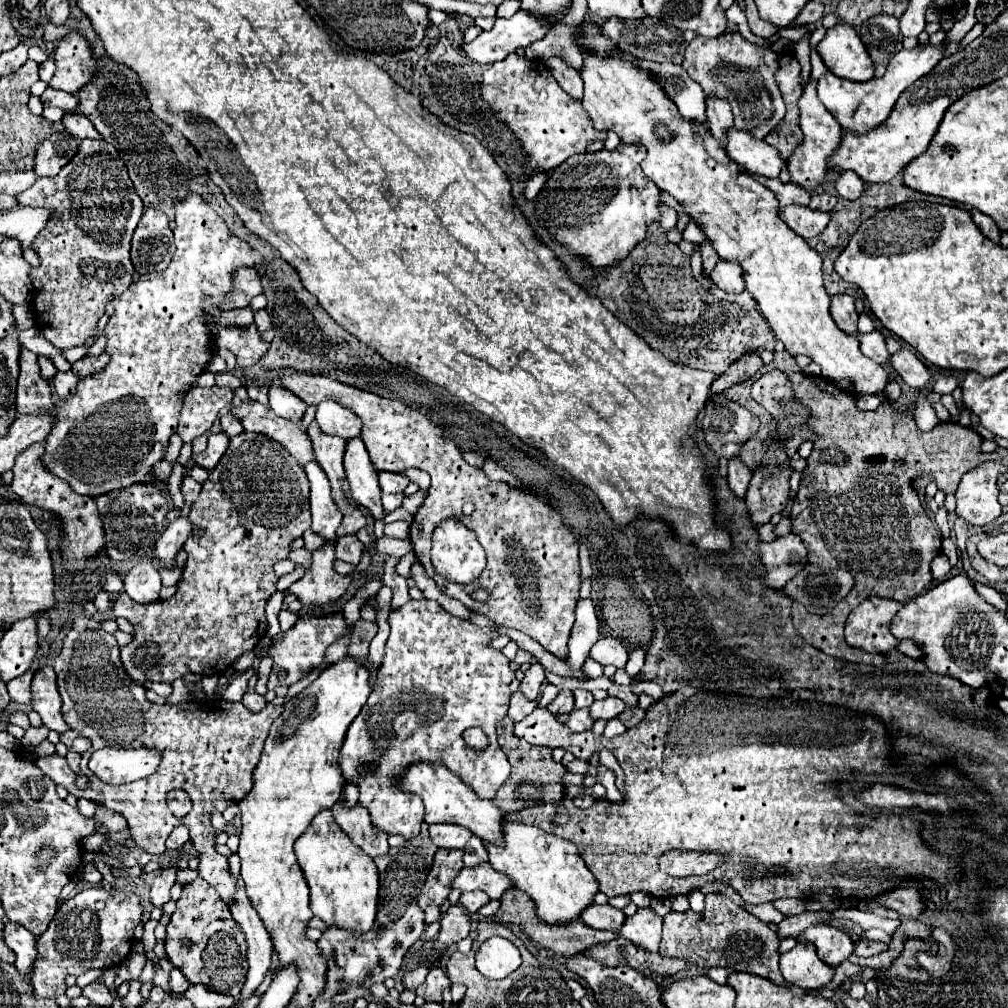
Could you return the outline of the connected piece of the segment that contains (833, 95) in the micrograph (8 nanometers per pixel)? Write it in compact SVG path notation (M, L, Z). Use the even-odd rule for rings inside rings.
M927 44L927 46L917 46L913 50L905 50L905 48L899 50L887 64L885 74L881 78L871 78L869 82L851 82L831 72L825 72L817 82L819 100L837 118L843 130L853 134L867 134L887 120L887 114L891 114L899 94L907 90L907 86L911 86L915 80L929 74L929 70L933 70L933 66L941 58L943 58L943 48L935 48Z

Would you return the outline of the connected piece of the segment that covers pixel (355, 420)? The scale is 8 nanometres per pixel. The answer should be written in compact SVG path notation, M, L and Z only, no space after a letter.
M321 402L317 406L317 412L315 412L315 422L319 424L319 428L325 432L325 434L333 434L333 436L341 436L341 438L355 438L359 436L361 432L361 422L359 422L359 416L353 414L351 410L343 408L341 404L337 402Z

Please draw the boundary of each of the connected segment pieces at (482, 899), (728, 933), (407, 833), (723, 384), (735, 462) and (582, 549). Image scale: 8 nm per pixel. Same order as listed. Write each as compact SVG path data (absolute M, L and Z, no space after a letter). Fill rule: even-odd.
M475 890L475 892L463 892L461 894L461 906L467 910L467 912L477 912L481 906L485 906L489 902L487 894L481 892L481 890Z
M709 894L711 896L711 914L705 910L697 914L693 910L687 912L669 912L663 918L663 940L659 954L669 958L683 958L689 964L699 968L727 966L737 972L749 972L763 978L769 978L775 984L787 986L797 996L813 994L811 990L803 990L799 986L787 984L787 980L779 972L779 938L769 928L769 924L761 922L735 902L731 902L725 894Z
M421 598L421 600L411 600L407 602L405 606L401 606L399 610L393 610L389 614L389 624L391 624L391 634L389 634L389 640L387 640L387 646L385 646L385 656L383 656L383 662L381 662L381 668L379 668L379 674L377 674L377 680L373 684L373 692L367 700L367 704L363 706L363 710L359 712L359 716L351 722L349 730L347 730L347 736L343 740L343 746L341 746L341 752L339 752L339 768L341 768L341 774L345 778L347 784L355 784L359 788L359 804L365 806L371 814L371 822L375 828L387 832L387 834L401 834L405 838L415 838L421 830L421 824L423 824L423 814L425 814L425 808L423 808L423 800L413 794L413 792L405 792L399 788L399 778L413 766L413 764L419 764L419 762L435 762L435 764L441 764L445 766L447 770L451 770L453 774L457 774L479 798L495 798L499 786L507 780L509 776L509 762L507 762L507 756L505 752L501 750L501 746L497 744L497 732L495 732L495 726L499 720L505 718L507 714L507 702L511 698L511 690L509 690L509 682L515 678L515 672L509 668L509 658L503 656L501 650L495 650L491 648L491 640L499 636L497 628L481 628L477 624L473 624L471 620L467 618L457 618L453 614L449 614L439 602L435 600L427 600L427 598ZM471 726L479 726L481 730L485 730L487 738L489 738L489 746L487 750L483 752L475 752L471 750L469 746L465 746L461 734L465 728L471 728Z
M747 352L743 354L741 358L737 358L737 362L733 362L711 386L711 392L717 394L717 392L723 392L725 388L733 386L733 384L739 384L743 380L749 380L757 368L761 368L761 356L759 352Z
M735 456L729 460L729 474L727 474L727 482L729 482L729 488L739 496L743 498L745 496L745 490L747 490L747 482L751 478L751 470L745 466L745 462Z
M585 544L579 545L579 562L581 568L581 581L592 577L593 569L591 564L591 559L589 558L589 550L587 550Z

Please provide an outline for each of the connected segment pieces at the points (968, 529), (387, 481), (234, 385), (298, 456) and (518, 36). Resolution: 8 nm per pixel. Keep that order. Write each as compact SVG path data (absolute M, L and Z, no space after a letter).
M957 518L954 527L955 536L956 536L956 545L959 550L961 550L961 558L963 558L963 567L965 572L977 582L977 574L971 570L971 566L969 566L969 558L966 552L966 542L969 536L973 536L975 534L975 526L971 526L971 524L967 524L967 522L963 522L961 518Z
M379 472L379 486L385 494L399 494L409 484L409 478L401 472Z
M229 372L216 375L215 383L219 386L228 386L233 390L236 390L242 385L241 381Z
M259 402L253 404L241 404L233 410L235 416L241 418L241 424L249 432L263 434L275 442L279 442L301 466L313 460L311 440L303 430L299 430L299 424L287 422L285 418L279 418L273 410L261 406Z
M517 10L511 18L497 18L489 32L481 32L473 42L465 42L465 54L477 64L493 64L503 56L545 38L553 20L549 16L535 16L531 10Z

